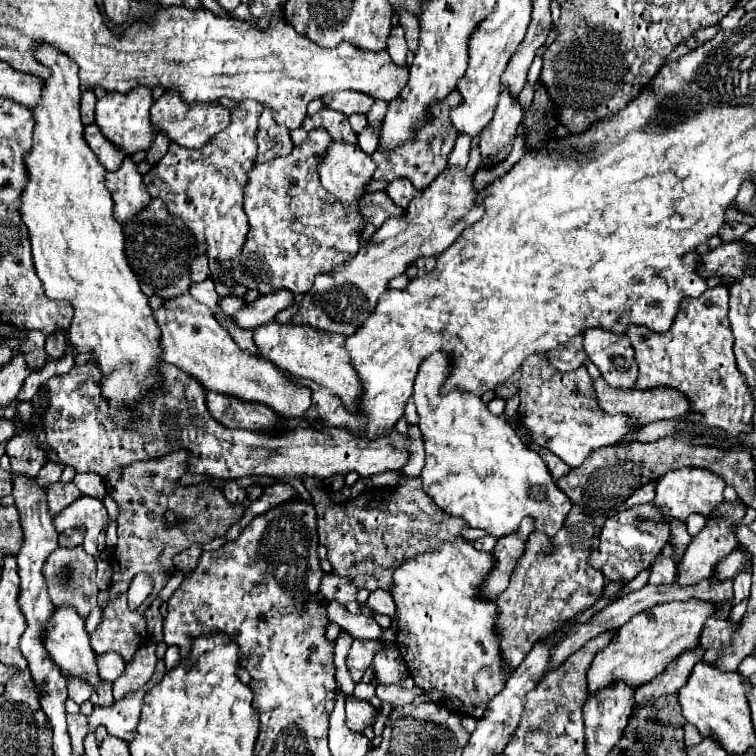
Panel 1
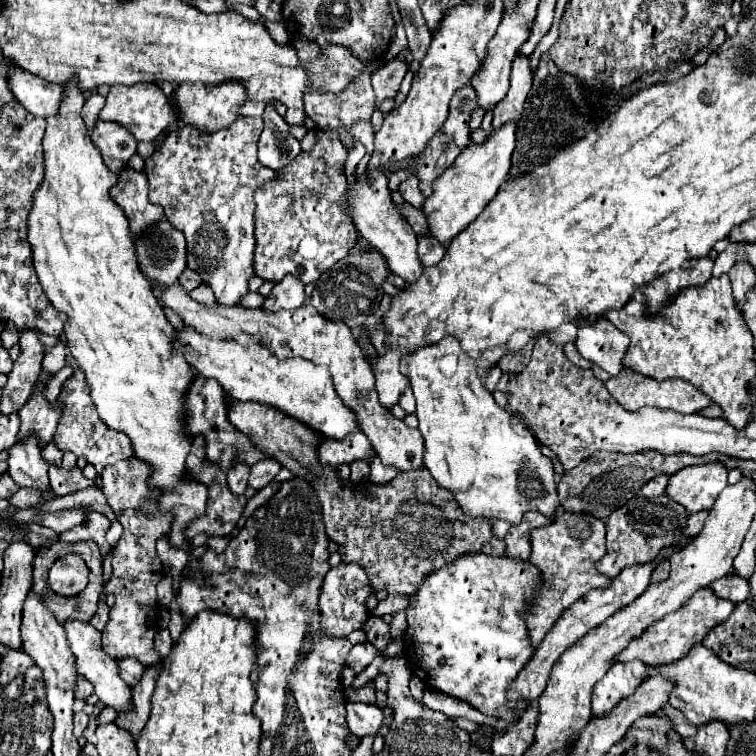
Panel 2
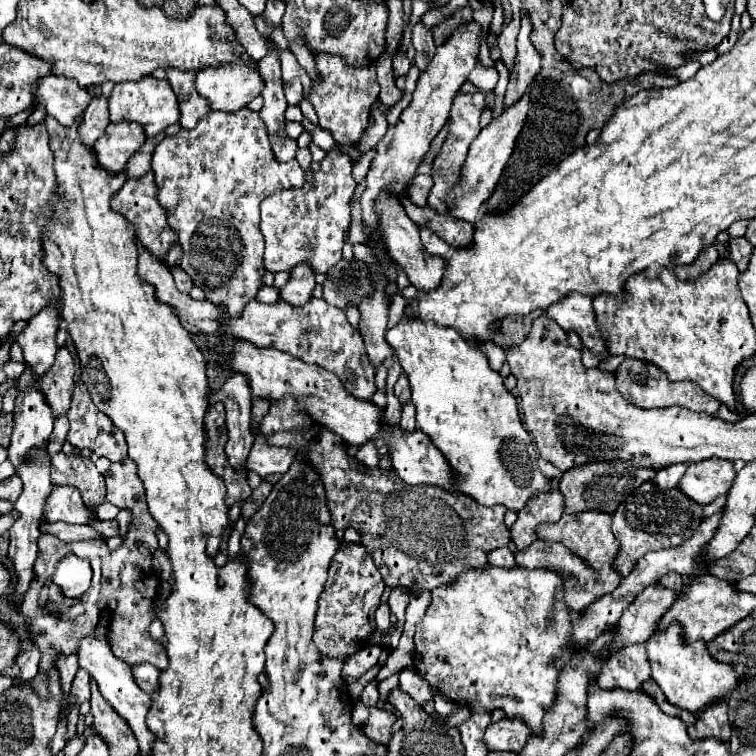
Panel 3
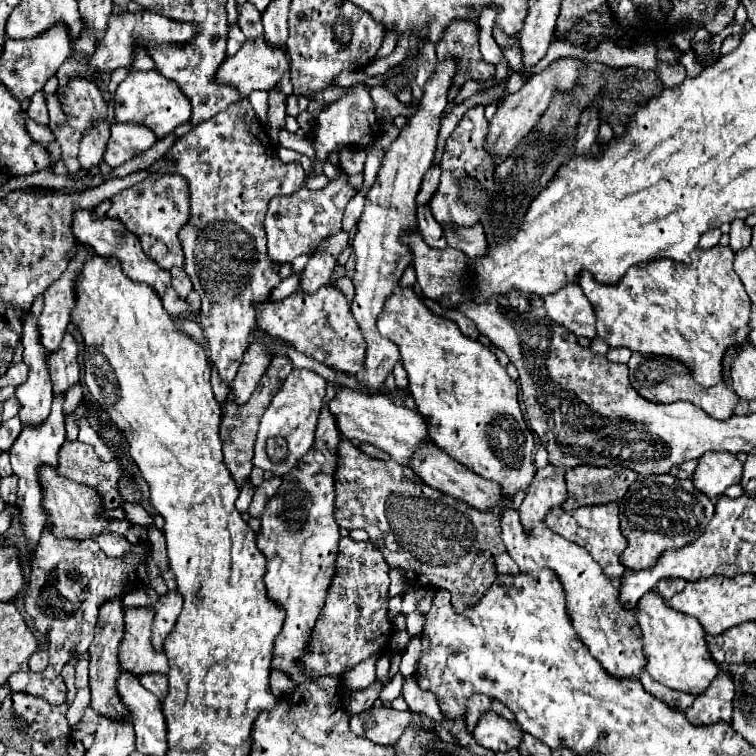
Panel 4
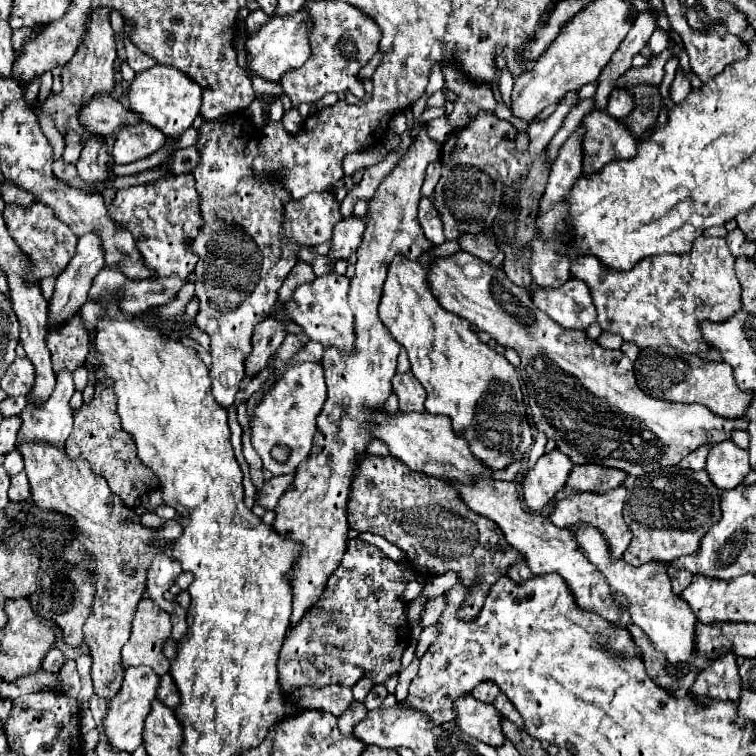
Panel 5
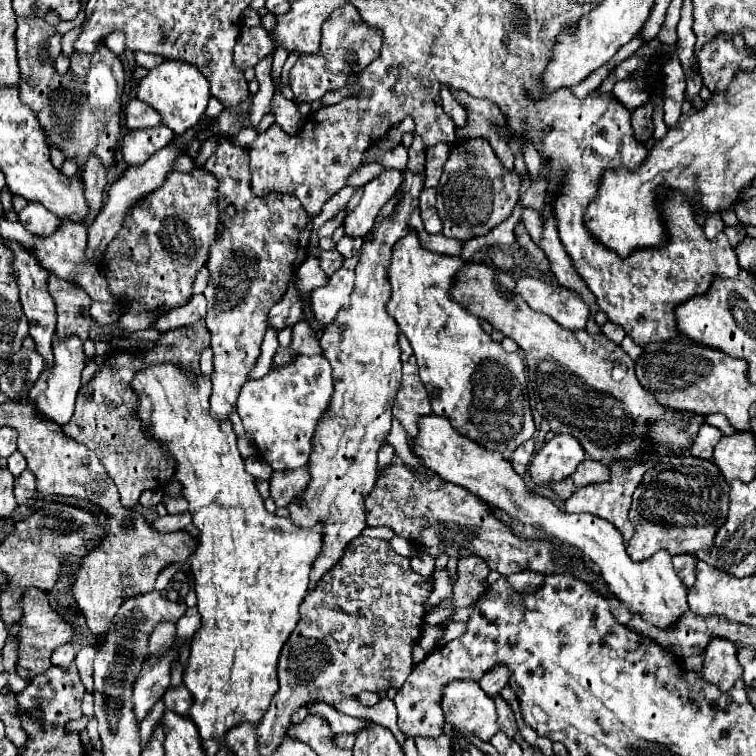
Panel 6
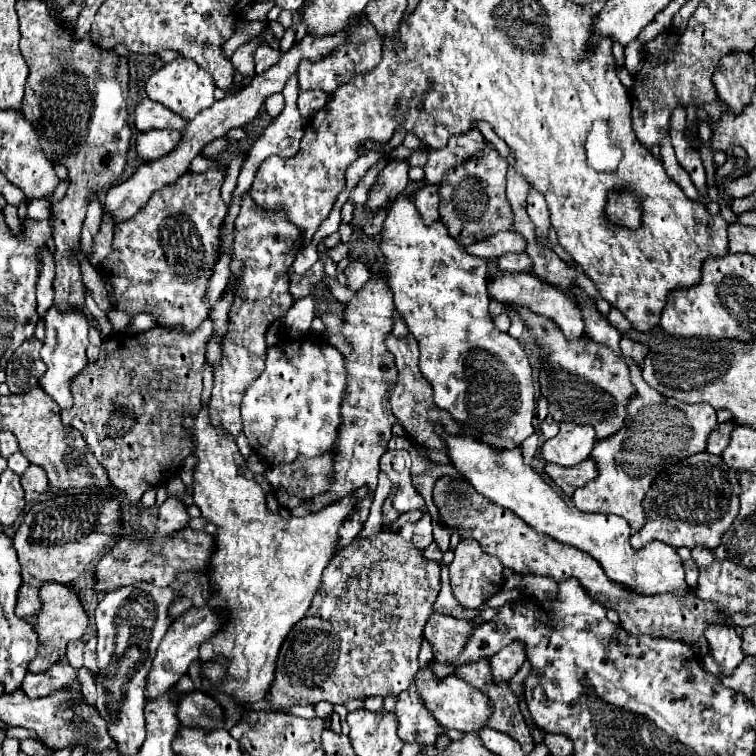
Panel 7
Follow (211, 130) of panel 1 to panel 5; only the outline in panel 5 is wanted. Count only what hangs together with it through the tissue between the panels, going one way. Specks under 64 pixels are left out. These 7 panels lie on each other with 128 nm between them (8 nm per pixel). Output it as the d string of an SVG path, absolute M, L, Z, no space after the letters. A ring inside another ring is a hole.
M302 6L294 14L284 14L284 16L272 16L268 24L264 24L256 34L252 34L246 42L248 50L248 66L254 74L280 82L280 76L290 70L290 68L300 68L310 56L310 34L312 34L312 16L308 14L308 8Z

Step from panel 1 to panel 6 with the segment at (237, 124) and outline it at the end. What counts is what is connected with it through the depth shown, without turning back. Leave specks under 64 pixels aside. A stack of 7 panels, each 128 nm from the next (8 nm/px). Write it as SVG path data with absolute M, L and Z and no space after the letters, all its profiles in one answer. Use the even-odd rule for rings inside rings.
M228 138L220 140L220 146L204 164L220 182L220 220L226 224L224 236L210 248L206 262L210 280L204 290L208 300L206 326L212 334L210 348L214 352L210 414L220 422L228 420L236 410L240 388L250 378L250 370L260 356L260 344L268 330L268 312L280 302L286 292L286 282L306 260L312 232L312 220L294 196L270 194L258 198L252 194L248 164L248 148L234 146ZM228 204L236 206L236 216L230 220L224 216Z

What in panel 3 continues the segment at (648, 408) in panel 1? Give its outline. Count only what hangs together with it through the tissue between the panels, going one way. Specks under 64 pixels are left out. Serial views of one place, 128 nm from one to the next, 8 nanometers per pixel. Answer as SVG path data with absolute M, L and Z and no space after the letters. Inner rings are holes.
M626 358L620 364L620 368L616 370L616 386L626 398L630 398L640 408L668 408L668 406L678 404L678 406L686 406L694 412L706 412L706 414L714 416L718 412L718 408L722 406L716 398L702 394L702 390L696 384L672 382L656 364L646 362L646 360L638 360L638 358Z

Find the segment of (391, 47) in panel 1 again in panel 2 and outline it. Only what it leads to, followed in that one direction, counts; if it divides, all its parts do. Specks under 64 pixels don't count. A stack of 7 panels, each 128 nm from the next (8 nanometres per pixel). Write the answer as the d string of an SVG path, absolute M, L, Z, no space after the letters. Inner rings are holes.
M408 68L408 71L404 77L404 80L402 81L402 84L400 85L400 90L398 91L398 94L395 98L395 105L398 107L404 100L406 99L406 96L408 95L408 92L411 88L411 84L414 78L414 73L410 68Z

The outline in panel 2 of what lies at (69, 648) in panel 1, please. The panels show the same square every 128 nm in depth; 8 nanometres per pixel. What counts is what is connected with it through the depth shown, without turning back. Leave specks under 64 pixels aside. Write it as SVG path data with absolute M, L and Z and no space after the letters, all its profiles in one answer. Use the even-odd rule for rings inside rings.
M68 622L64 628L66 628L70 650L76 656L76 670L78 670L80 676L86 676L92 682L98 700L104 706L114 708L116 714L124 714L124 712L132 710L134 708L132 706L132 688L120 678L120 668L118 668L116 660L110 658L104 652L104 648L102 648L102 634L92 624L84 624L84 622Z

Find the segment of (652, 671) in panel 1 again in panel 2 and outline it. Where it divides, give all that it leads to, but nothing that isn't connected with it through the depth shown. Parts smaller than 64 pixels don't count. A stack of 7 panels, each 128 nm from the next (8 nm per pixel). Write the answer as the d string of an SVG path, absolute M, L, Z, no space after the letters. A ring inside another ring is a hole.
M704 588L704 590L696 592L688 602L684 602L682 608L672 612L670 616L664 616L660 622L652 624L652 628L646 628L644 636L632 640L632 644L628 644L628 648L620 656L616 656L616 660L624 660L624 662L642 660L648 666L662 664L668 660L678 660L680 656L688 654L692 644L700 644L714 626L728 620L728 616L734 612L734 608L736 608L734 602L718 598L712 588Z

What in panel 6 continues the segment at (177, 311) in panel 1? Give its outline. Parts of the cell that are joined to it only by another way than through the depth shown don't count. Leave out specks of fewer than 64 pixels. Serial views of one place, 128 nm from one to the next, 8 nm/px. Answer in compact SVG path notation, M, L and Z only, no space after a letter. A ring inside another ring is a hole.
M436 414L422 416L420 436L414 438L414 452L424 460L424 466L436 472L440 478L468 488L484 502L504 510L522 524L536 524L546 536L554 536L564 544L576 546L584 558L590 558L590 562L598 566L614 596L620 598L630 612L644 616L644 620L652 622L654 626L670 628L678 620L678 616L688 610L688 588L676 574L672 556L668 556L668 552L658 550L654 556L642 562L634 562L626 554L622 534L614 524L594 514L568 514L560 510L550 498L530 492L524 484L524 476L514 470L510 460L506 460L500 452L482 448L468 436L460 436L448 424L448 418Z

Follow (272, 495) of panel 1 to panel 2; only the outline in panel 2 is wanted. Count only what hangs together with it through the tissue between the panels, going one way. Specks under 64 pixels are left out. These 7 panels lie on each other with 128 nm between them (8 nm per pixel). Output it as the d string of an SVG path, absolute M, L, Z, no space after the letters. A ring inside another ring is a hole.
M270 482L266 488L262 488L262 490L258 490L250 500L248 500L248 504L246 504L246 508L244 508L244 518L250 518L252 516L252 512L256 510L256 508L260 508L264 502L268 502L270 500L270 496L276 492L276 488L278 488L278 484L276 482Z

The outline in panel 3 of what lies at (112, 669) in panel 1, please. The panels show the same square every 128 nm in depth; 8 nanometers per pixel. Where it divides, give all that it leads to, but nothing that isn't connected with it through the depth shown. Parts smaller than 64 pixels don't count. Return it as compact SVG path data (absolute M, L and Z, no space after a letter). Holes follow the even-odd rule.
M136 664L136 668L132 668L134 680L136 684L146 692L146 694L156 694L160 688L160 670L154 668L152 664Z

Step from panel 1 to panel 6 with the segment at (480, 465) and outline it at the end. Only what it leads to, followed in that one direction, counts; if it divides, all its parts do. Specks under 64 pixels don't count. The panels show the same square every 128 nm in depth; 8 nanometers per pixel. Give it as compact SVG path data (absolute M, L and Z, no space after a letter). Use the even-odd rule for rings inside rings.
M408 232L408 236L400 238L394 246L392 264L388 268L392 296L386 308L414 348L414 356L420 368L420 380L430 394L434 414L446 416L460 434L480 442L484 448L498 450L504 454L504 458L510 458L514 450L522 442L530 440L536 432L530 410L530 396L526 390L526 366L518 352L506 352L500 342L494 342L490 334L482 330L478 316L470 314L460 302L452 298L450 290L456 284L456 276L464 268L464 264L466 260L462 258L424 250L418 232Z

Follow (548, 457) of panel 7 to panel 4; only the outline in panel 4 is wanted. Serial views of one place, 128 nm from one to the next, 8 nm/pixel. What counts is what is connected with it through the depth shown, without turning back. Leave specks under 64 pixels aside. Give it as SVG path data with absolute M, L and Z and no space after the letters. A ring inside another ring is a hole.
M548 464L546 468L538 468L536 474L534 474L534 480L530 482L528 486L528 494L526 498L522 500L522 506L520 506L520 520L524 524L524 528L532 528L536 522L544 520L544 516L548 514L548 510L556 504L562 504L566 500L566 480L564 480L564 470L558 468L558 466L552 466Z

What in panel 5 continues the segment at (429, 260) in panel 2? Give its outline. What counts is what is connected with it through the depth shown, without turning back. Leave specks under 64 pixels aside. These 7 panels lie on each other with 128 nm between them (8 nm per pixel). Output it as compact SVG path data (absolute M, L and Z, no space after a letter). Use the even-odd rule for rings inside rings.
M422 198L422 200L420 200L418 220L420 220L420 226L422 226L424 234L426 234L426 238L432 240L436 246L446 240L446 238L444 238L444 232L442 232L440 214L436 212L436 208L434 208L434 204L432 204L430 198Z

